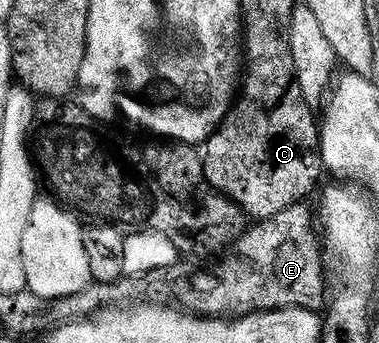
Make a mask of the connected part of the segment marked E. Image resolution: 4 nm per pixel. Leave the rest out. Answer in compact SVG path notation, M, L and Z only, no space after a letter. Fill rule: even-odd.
M299 201L293 206L283 208L283 212L275 212L275 216L262 218L250 225L237 238L237 255L226 266L217 266L209 271L201 270L198 274L191 275L189 282L174 284L173 290L178 298L176 301L194 316L240 316L251 314L255 310L280 310L283 306L302 306L308 310L317 310L326 297L327 282L323 277L315 214L305 205L304 201Z

